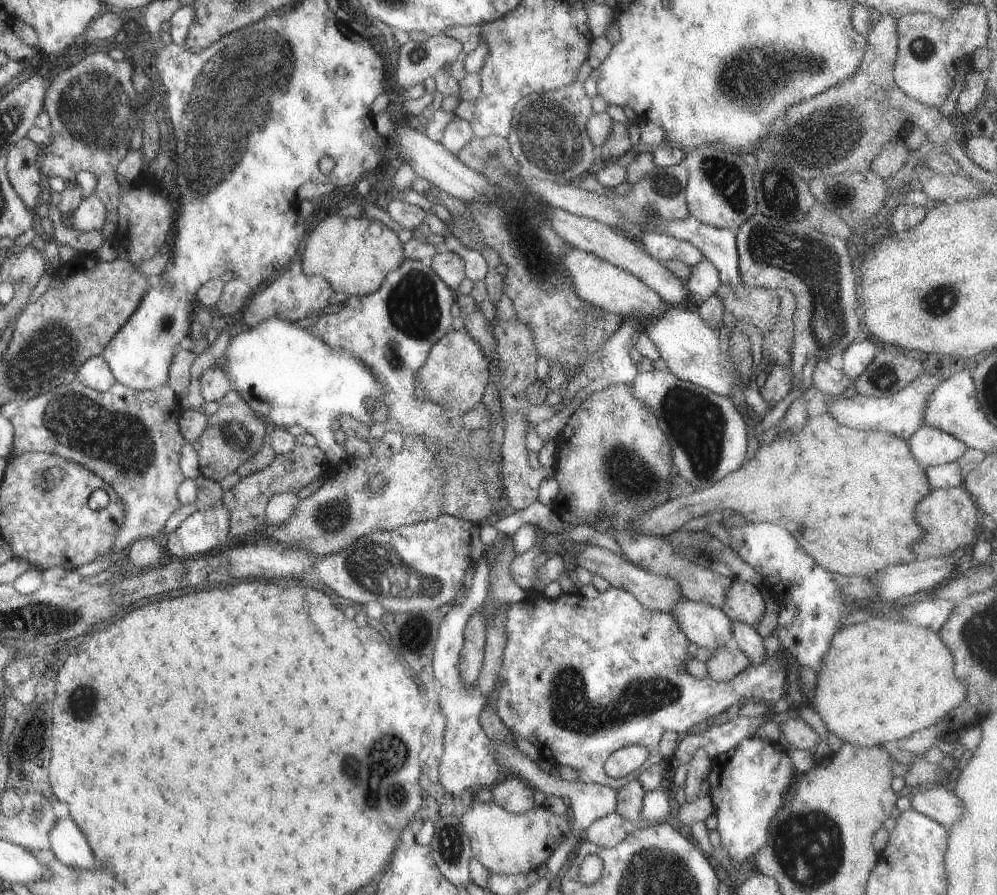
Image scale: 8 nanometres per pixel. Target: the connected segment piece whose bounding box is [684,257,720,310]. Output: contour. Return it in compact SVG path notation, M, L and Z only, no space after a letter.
M704 257L698 264L692 267L689 277L684 284L685 289L690 294L689 300L692 303L687 308L691 308L691 310L695 310L697 305L710 298L720 286L717 270Z

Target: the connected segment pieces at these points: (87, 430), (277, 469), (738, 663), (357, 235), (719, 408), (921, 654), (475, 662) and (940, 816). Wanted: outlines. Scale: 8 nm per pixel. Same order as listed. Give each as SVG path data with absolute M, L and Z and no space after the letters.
M73 380L21 402L11 416L12 456L19 457L27 452L40 451L75 462L103 480L120 499L124 509L121 525L116 530L110 547L98 553L91 561L107 561L139 538L157 540L162 535L164 523L171 512L180 506L175 494L184 480L178 470L178 459L179 450L185 441L178 430L178 416L182 410L175 396L166 382L151 391L135 391L114 383L107 391L96 392Z
M295 444L289 453L275 455L268 466L241 477L228 492L222 492L222 502L229 514L227 539L235 541L238 536L246 535L247 532L253 535L259 534L265 528L262 515L269 498L276 493L297 493L322 474L321 466L324 462L324 453L316 446L307 448L307 446Z
M729 643L711 651L711 657L705 662L706 678L714 682L727 681L748 665L747 656Z
M330 215L309 234L299 268L305 275L323 278L335 293L359 297L377 291L385 276L404 259L397 234L385 224L364 216L339 219Z
M649 370L638 373L630 383L632 396L641 400L656 417L657 427L665 436L666 444L670 450L672 464L677 475L695 489L705 489L724 478L728 473L741 466L747 450L747 434L745 422L738 412L738 407L727 397L721 397L709 392L703 387L681 381L667 370Z
M878 616L845 625L833 634L809 706L817 712L827 731L841 741L864 748L888 747L892 742L939 723L965 699L965 694L963 682L953 676L951 654L941 644L937 631Z
M477 608L462 631L463 643L456 665L460 682L465 687L476 682L482 664L485 634L484 621L478 616Z
M933 784L929 790L921 788L918 792L915 792L913 796L909 795L908 799L911 801L911 809L914 812L930 817L934 822L946 828L949 828L950 825L955 823L955 820L959 820L959 816L961 816L961 804L952 794L948 784Z

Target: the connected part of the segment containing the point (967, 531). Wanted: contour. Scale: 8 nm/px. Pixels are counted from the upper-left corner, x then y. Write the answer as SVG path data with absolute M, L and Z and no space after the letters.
M960 485L945 489L931 489L915 506L914 522L922 529L921 539L912 545L912 552L917 558L945 557L958 548L967 549L976 540L975 525L979 511L966 489Z

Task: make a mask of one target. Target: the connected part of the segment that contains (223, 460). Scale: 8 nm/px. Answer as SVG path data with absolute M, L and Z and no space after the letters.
M228 391L220 402L215 414L207 418L205 431L198 439L199 450L196 452L199 475L217 482L254 456L266 437L261 420L232 391Z

